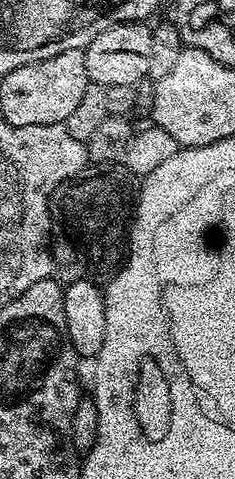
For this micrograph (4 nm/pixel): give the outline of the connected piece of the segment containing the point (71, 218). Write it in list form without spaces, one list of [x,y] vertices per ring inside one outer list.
[[[86,165],[82,171],[75,173],[75,177],[61,182],[53,190],[53,196],[49,198],[51,250],[56,274],[66,284],[75,281],[91,281],[92,283],[104,285],[110,279],[114,279],[127,258],[129,228],[134,214],[135,179],[125,170],[124,166]]]

